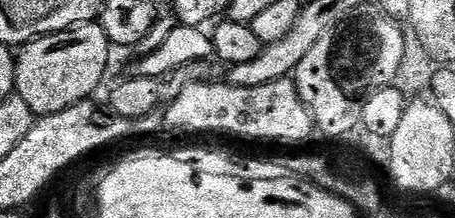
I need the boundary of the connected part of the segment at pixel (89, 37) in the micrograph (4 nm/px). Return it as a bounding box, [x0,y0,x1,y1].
[16,21,112,116]

